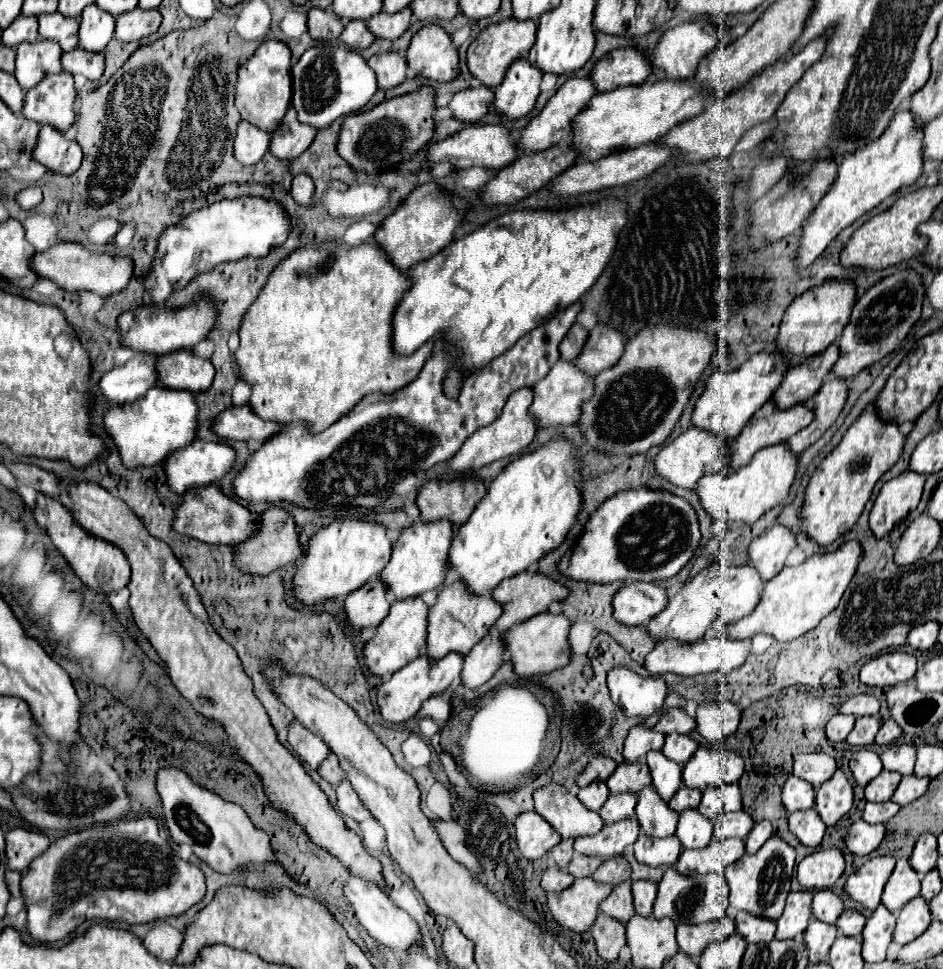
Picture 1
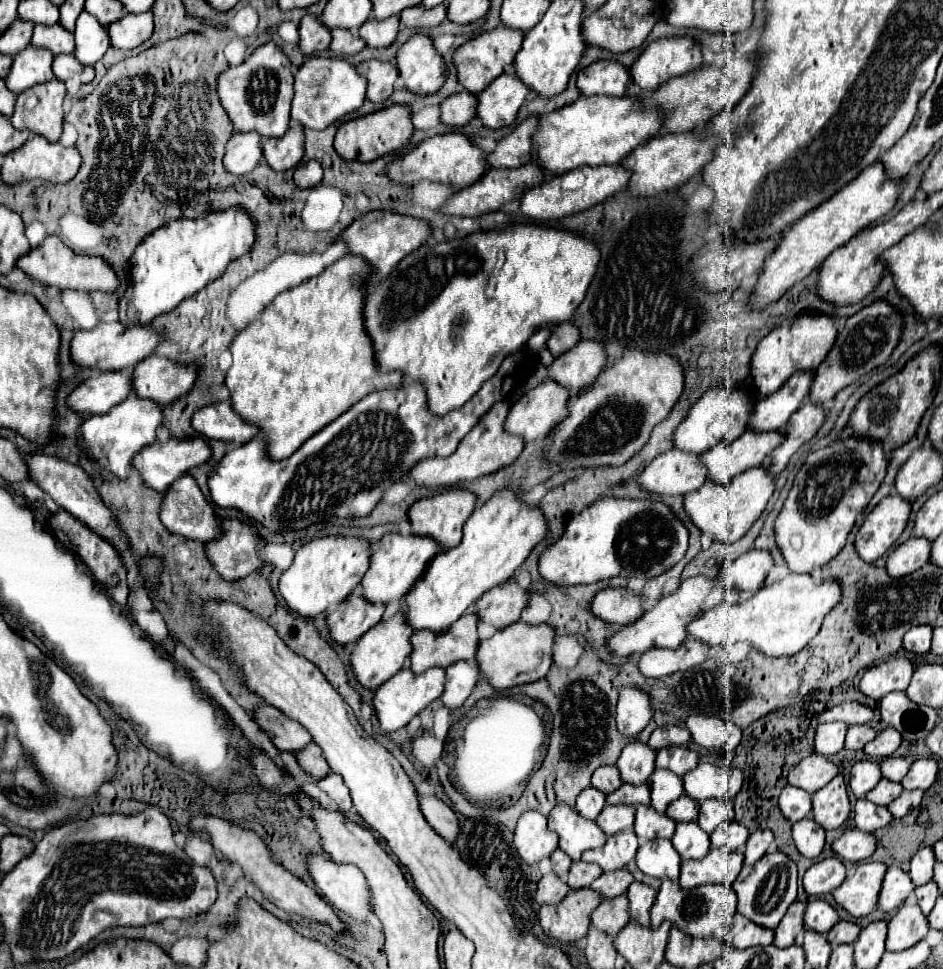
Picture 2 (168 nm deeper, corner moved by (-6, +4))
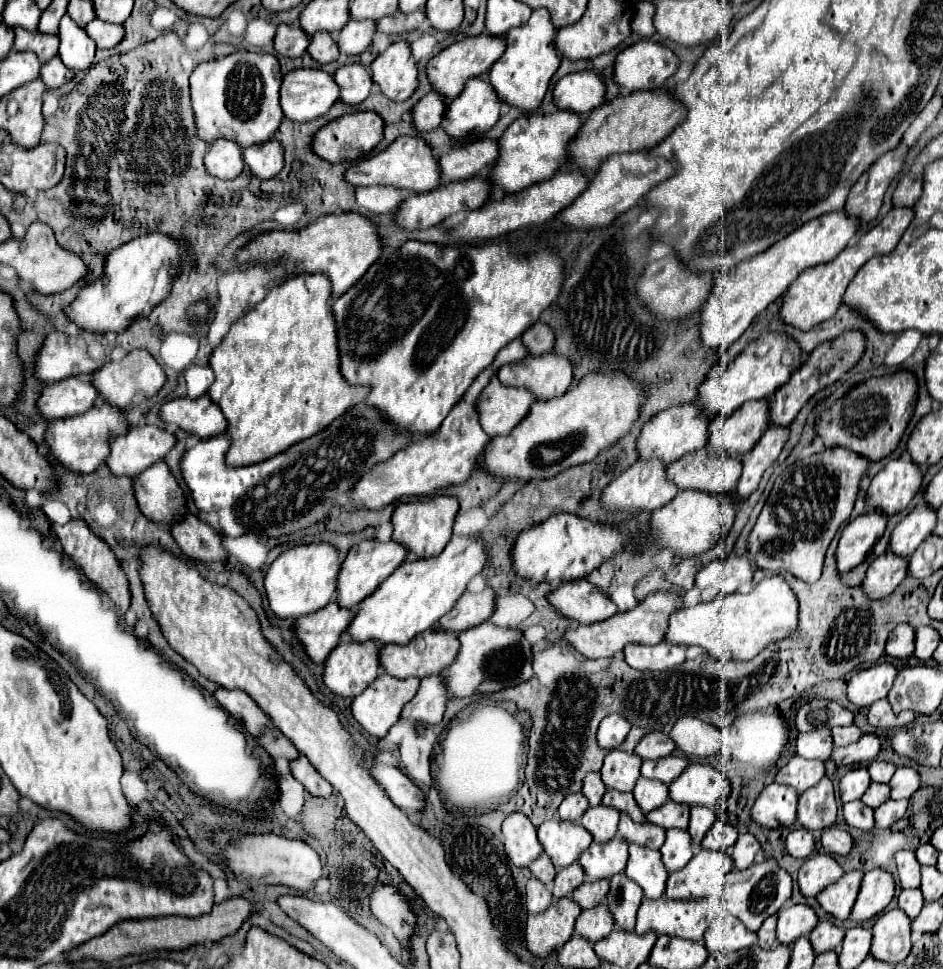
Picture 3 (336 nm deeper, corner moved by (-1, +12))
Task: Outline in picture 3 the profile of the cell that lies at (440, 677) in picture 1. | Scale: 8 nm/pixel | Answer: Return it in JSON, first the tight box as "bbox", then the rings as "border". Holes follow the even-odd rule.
{"bbox":[350,675,420,739],"border":[[[378,675],[364,693],[354,697],[350,705],[352,717],[374,737],[382,739],[398,721],[402,707],[416,695],[420,679],[392,679],[392,675]]]}

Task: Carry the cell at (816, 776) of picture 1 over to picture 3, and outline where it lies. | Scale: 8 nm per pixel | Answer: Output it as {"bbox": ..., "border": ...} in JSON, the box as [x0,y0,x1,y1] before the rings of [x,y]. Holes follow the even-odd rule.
{"bbox":[776,757,824,793],"border":[[[792,757],[776,775],[776,783],[780,785],[790,785],[800,793],[816,785],[824,777],[824,763],[822,761],[812,761],[812,759],[802,759],[802,757]]]}

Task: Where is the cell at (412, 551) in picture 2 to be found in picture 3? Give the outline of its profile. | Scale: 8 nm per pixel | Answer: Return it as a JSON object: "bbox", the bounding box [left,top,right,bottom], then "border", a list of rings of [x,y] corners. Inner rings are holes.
{"bbox":[336,541,408,609],"border":[[[360,541],[356,543],[346,559],[340,565],[340,575],[336,581],[336,603],[344,609],[354,609],[360,605],[360,601],[364,601],[368,595],[372,595],[372,591],[376,591],[376,587],[388,577],[392,575],[392,571],[406,561],[408,551],[396,543],[396,541],[388,541],[388,543],[380,543],[380,541]]]}

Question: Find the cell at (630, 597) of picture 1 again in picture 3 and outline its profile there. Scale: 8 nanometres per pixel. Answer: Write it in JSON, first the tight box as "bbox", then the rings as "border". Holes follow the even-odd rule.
{"bbox":[548,579,616,625],"border":[[[586,579],[568,581],[548,593],[548,603],[556,613],[578,625],[590,625],[616,615],[616,605]]]}

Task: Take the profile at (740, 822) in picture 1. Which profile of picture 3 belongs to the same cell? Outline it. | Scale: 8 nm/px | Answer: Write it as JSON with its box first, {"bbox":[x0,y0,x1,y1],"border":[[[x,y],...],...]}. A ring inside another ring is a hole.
{"bbox":[702,821,738,851],"border":[[[716,821],[714,827],[706,833],[706,837],[702,839],[702,849],[716,849],[716,851],[726,851],[728,847],[732,847],[738,839],[738,833],[734,831],[734,827],[730,827],[724,821]]]}

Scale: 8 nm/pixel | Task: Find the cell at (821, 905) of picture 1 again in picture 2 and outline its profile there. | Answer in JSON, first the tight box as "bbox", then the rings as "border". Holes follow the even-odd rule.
{"bbox":[805,899,839,933],"border":[[[811,899],[805,911],[805,927],[815,929],[819,933],[827,933],[835,923],[839,921],[839,915],[833,905],[829,905],[823,899]]]}

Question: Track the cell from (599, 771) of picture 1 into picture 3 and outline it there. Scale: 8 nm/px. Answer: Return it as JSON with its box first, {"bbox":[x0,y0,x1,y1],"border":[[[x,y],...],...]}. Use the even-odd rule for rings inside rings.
{"bbox":[582,773,606,807],"border":[[[588,773],[584,777],[584,785],[582,785],[582,795],[588,799],[590,807],[600,805],[602,795],[606,793],[606,785],[600,779],[600,773]]]}

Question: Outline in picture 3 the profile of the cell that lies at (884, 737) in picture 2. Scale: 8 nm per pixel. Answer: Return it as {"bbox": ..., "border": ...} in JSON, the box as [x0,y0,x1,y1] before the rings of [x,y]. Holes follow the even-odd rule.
{"bbox":[830,735,880,767],"border":[[[862,735],[860,741],[834,749],[830,759],[836,763],[836,767],[848,767],[848,765],[856,765],[856,763],[864,763],[864,761],[874,759],[878,755],[878,751],[880,751],[878,737],[876,735]]]}

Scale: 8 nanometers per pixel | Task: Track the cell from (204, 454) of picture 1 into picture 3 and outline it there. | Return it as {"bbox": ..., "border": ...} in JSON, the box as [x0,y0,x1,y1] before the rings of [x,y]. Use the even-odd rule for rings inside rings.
{"bbox":[106,425,174,475],"border":[[[132,425],[126,435],[112,437],[110,455],[106,459],[108,469],[114,475],[140,475],[156,461],[162,461],[164,455],[174,447],[174,435],[158,427],[136,427]]]}

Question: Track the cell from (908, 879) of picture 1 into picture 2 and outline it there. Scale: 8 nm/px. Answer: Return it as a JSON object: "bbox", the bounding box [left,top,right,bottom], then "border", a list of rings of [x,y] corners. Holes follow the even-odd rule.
{"bbox":[879,867,915,911],"border":[[[889,867],[885,879],[883,879],[883,887],[881,887],[881,895],[879,895],[879,907],[883,911],[893,911],[897,907],[903,905],[903,901],[913,895],[915,891],[915,883],[911,883],[909,873],[903,871],[901,867]]]}

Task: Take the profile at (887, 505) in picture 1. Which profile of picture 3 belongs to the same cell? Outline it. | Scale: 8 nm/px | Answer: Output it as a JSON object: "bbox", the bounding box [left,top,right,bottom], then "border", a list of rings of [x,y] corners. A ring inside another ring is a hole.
{"bbox":[836,511,886,573],"border":[[[868,511],[860,517],[856,517],[852,523],[848,523],[842,531],[842,537],[838,541],[836,549],[836,565],[840,573],[848,573],[854,567],[858,567],[872,551],[876,541],[882,537],[886,529],[886,517]]]}

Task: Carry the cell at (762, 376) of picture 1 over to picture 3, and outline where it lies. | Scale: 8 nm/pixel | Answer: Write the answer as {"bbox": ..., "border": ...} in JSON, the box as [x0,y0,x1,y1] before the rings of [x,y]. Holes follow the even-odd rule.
{"bbox":[636,403,708,465],"border":[[[688,403],[682,407],[672,407],[654,415],[648,423],[644,423],[640,437],[636,439],[636,451],[640,459],[656,459],[664,465],[670,465],[684,457],[686,453],[698,451],[704,447],[708,437],[708,419],[704,419],[696,407],[696,403]]]}

